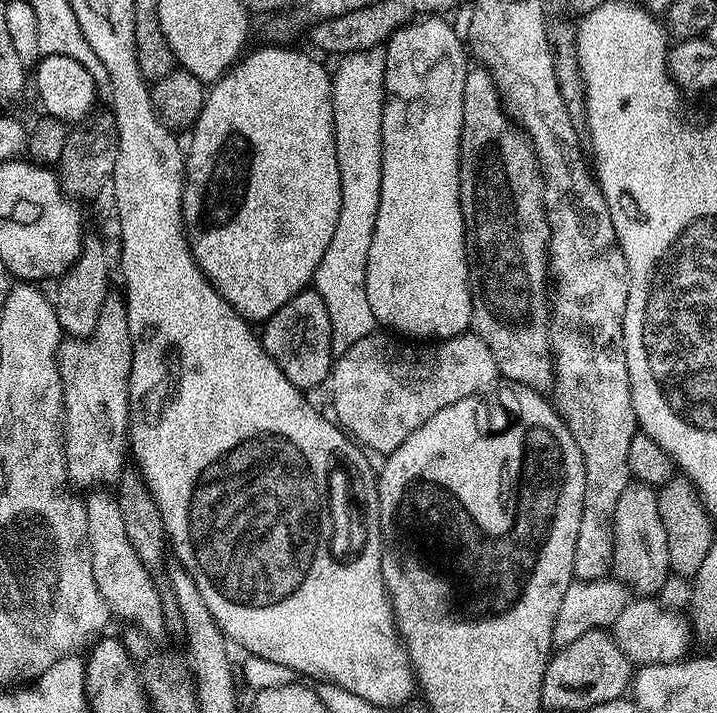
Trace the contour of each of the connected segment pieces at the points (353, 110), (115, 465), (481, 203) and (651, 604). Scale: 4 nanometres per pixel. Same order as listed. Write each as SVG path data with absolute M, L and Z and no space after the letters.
M385 47L352 52L334 68L332 109L334 134L338 150L338 174L342 182L342 210L334 238L318 262L314 290L326 302L330 314L333 357L346 354L354 342L373 335L378 325L374 310L366 299L366 258L370 254L370 238L374 238L374 222L378 218L378 202L382 194L382 110L384 109Z
M116 294L109 295L107 302L102 306L100 317L98 318L98 326L92 331L92 335L87 338L61 339L56 361L58 362L58 370L60 371L62 386L64 387L64 422L62 427L64 429L64 453L66 454L69 485L75 486L77 489L84 488L83 490L96 490L101 486L111 485L119 477L120 473L125 471L124 456L126 460L126 449L130 444L128 435L128 379L132 369L132 339L128 336L127 303L121 297L119 300Z
M469 67L466 74L466 86L462 90L462 138L460 139L460 205L464 219L464 243L468 245L468 283L472 290L471 331L490 346L494 354L497 373L505 381L514 384L525 384L537 390L551 389L554 384L554 357L550 335L550 273L548 270L548 239L552 237L548 229L548 212L544 208L544 176L540 173L540 161L532 149L528 135L516 125L508 115L496 89L494 78L484 68Z
M632 598L629 599L626 610L618 614L618 618L612 623L610 629L612 636L618 642L618 646L628 655L633 665L645 664L674 664L689 655L688 647L694 644L694 633L689 617L671 608L663 608L656 598Z

